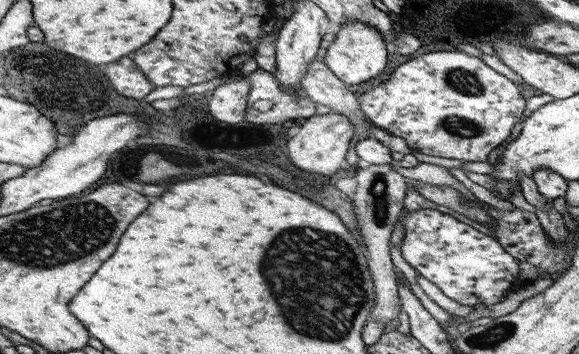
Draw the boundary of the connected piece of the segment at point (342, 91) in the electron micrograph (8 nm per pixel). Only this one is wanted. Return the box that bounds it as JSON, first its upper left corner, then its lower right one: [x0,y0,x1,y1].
[299,61,374,143]

